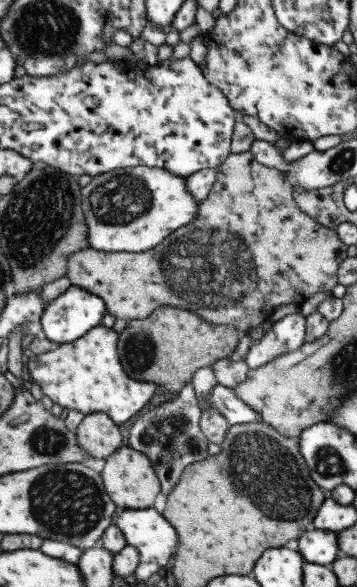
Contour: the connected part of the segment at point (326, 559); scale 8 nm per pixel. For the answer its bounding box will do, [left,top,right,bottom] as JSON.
[297,529,340,566]

